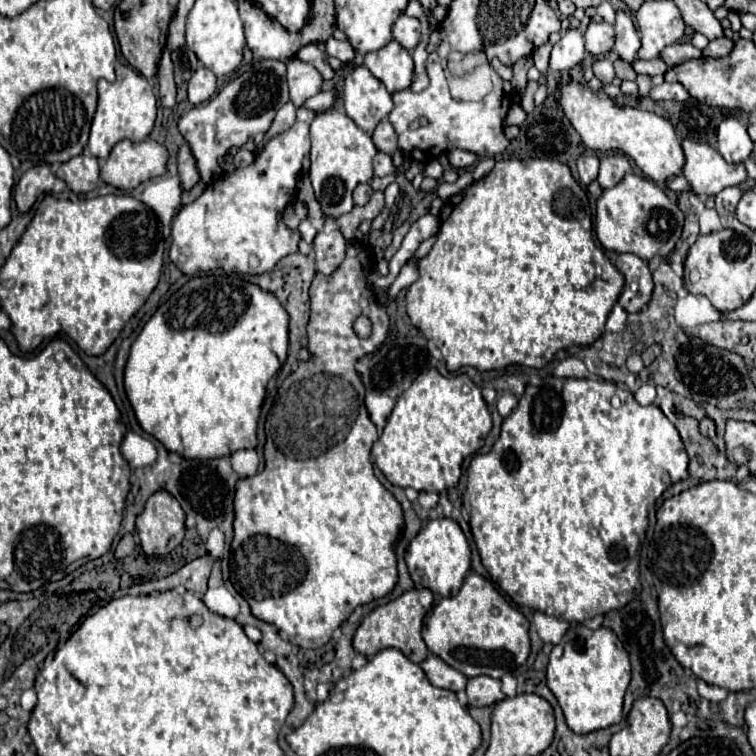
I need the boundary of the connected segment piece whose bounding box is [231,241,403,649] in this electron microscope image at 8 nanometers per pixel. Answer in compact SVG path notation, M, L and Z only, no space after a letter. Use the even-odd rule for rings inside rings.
M357 241L347 243L347 255L345 261L331 273L331 275L323 275L317 273L313 283L311 283L311 317L307 323L307 351L311 353L311 359L307 361L299 361L299 367L285 377L283 385L279 387L279 399L275 401L275 405L269 411L269 417L265 421L265 435L267 435L267 443L265 443L265 469L253 477L247 479L239 479L235 485L235 521L233 521L233 543L231 543L231 583L237 589L237 593L249 603L253 615L265 623L275 625L277 629L281 629L287 639L303 649L319 649L321 645L325 645L333 631L353 613L353 609L357 605L365 605L373 599L385 597L397 583L397 559L393 553L393 545L395 539L403 527L403 511L401 505L397 503L397 499L377 481L375 473L373 473L373 463L371 463L371 447L377 441L379 433L375 423L371 421L367 407L365 407L365 387L361 383L361 377L355 369L355 363L359 357L375 351L387 337L389 333L389 317L387 313L381 309L377 295L369 289L367 285L367 273L371 271L371 259L363 255L363 245ZM359 315L365 315L371 319L371 335L369 337L359 337L353 329L353 323Z

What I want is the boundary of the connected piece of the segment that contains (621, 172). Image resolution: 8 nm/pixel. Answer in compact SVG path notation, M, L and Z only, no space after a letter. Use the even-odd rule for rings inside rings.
M607 155L601 159L601 169L597 181L601 183L603 189L615 187L627 173L631 171L631 163L625 155Z

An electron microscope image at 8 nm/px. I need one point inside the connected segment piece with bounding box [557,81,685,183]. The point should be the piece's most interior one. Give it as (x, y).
(650, 140)

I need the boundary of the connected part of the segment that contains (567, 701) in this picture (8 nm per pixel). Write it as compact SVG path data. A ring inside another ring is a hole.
M575 625L565 633L561 643L555 645L549 655L547 685L563 709L569 729L573 729L575 733L591 733L591 731L605 729L609 725L619 723L621 711L623 711L623 695L627 691L629 681L631 681L629 655L625 653L625 647L621 645L621 641L617 641L617 635L605 627L591 631L583 625Z

